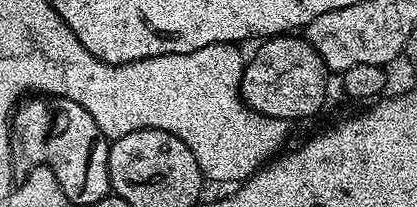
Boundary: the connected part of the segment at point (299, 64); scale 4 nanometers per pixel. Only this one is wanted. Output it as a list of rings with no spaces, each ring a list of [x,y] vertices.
[[[285,33],[265,38],[257,47],[260,48],[245,62],[240,82],[240,97],[246,106],[263,115],[289,121],[318,114],[330,72],[308,40],[296,33]]]

